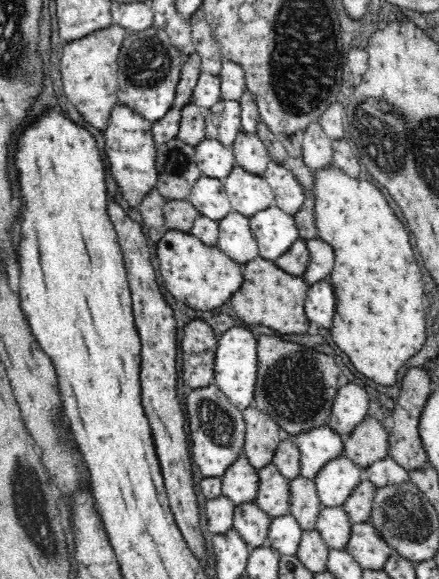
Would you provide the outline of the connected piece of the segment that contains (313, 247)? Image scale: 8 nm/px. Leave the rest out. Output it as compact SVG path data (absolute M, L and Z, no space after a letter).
M321 238L306 239L305 244L310 258L303 279L307 284L327 279L334 265L333 247Z

